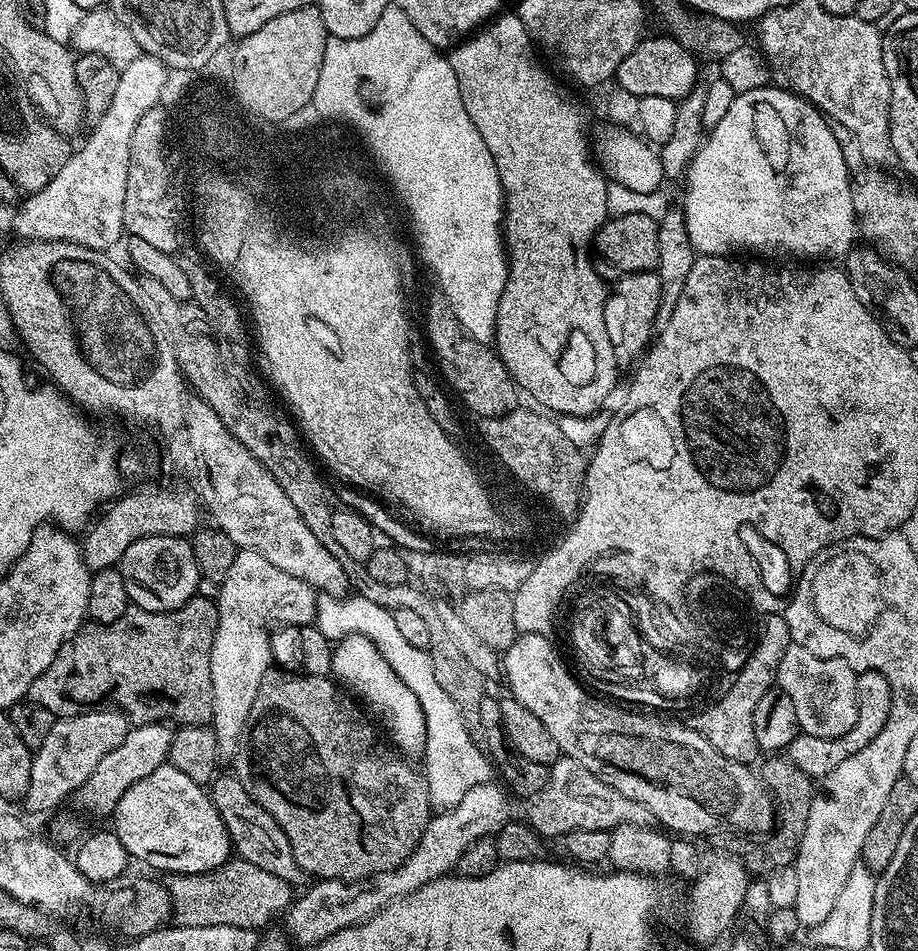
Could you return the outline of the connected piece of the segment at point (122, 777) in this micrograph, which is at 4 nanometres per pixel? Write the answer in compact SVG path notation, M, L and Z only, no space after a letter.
M168 722L136 724L126 734L123 742L114 750L110 750L110 754L106 754L102 762L98 762L94 774L90 774L90 778L78 793L80 804L86 811L93 812L96 816L111 817L116 811L122 794L126 794L126 790L134 786L134 782L142 782L146 774L154 774L154 770L158 770L165 764L174 728L171 723L168 723L169 725L164 723Z

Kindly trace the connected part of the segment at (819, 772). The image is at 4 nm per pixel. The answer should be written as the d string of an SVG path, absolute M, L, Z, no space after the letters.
M862 672L856 678L856 693L858 694L858 712L854 726L846 730L844 734L827 740L817 736L799 735L790 742L786 749L786 758L808 776L813 778L823 778L829 776L850 754L858 754L862 746L870 746L874 738L878 735L878 730L886 726L886 718L890 718L890 706L892 705L892 695L890 694L890 682L882 678L882 674L877 672Z

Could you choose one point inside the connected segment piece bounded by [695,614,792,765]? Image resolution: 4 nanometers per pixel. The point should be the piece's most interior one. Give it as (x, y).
(729, 726)

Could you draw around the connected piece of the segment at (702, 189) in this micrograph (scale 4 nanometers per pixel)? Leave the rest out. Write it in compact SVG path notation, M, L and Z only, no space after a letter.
M769 86L766 88L759 88L758 90L750 90L749 92L742 92L736 94L733 98L733 102L730 104L729 110L726 112L726 116L722 118L720 122L707 133L706 139L701 143L697 149L695 156L692 157L691 163L688 164L686 169L686 179L688 178L688 189L684 192L684 204L682 203L682 211L684 214L684 221L686 222L686 230L688 231L688 237L692 243L694 251L701 256L726 256L733 250L731 248L749 248L752 254L760 254L756 252L797 252L800 256L837 256L837 258L843 258L852 251L854 247L854 241L857 239L858 229L856 227L856 211L852 205L852 189L853 185L848 184L848 164L844 161L844 152L840 149L840 144L836 141L836 136L832 133L833 125L829 123L826 116L819 108L814 104L809 104L803 96L797 94L795 91L789 90L787 87L775 88L775 86Z

